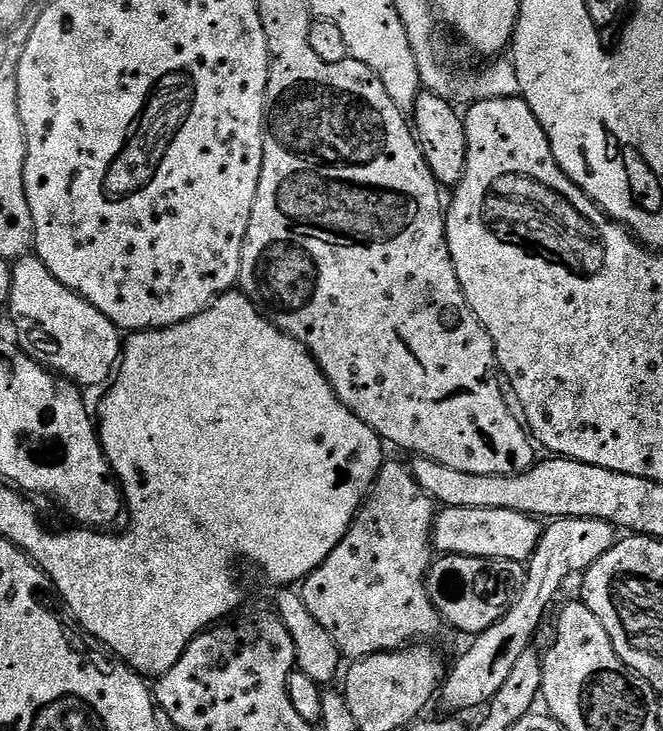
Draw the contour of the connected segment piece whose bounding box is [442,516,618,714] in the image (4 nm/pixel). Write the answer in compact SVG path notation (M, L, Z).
M565 516L553 519L552 524L543 529L540 541L534 554L526 561L526 575L520 589L520 595L510 606L510 610L494 626L485 632L479 633L476 640L456 660L456 665L451 665L446 679L442 684L444 704L449 708L449 713L464 714L467 708L483 709L488 701L502 690L506 677L514 670L514 665L522 654L526 654L532 647L532 639L552 604L552 599L560 592L560 587L572 575L583 574L588 567L602 554L612 549L618 539L618 532L613 525L598 518L566 518Z

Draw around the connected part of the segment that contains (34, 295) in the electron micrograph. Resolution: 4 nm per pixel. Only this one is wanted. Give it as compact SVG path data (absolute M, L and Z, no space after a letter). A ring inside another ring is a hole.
M29 254L22 257L20 260L12 264L12 289L6 301L8 312L12 315L12 324L16 327L15 339L18 341L19 347L23 348L25 352L29 353L33 360L39 360L45 368L51 370L53 373L62 374L63 379L79 386L81 389L96 388L107 385L113 379L114 373L120 363L122 355L122 332L121 329L114 326L114 322L110 322L110 318L106 318L106 314L102 314L102 310L98 310L94 306L90 306L90 302L86 302L74 290L70 290L62 282L58 282L58 278L54 278L54 274L50 274L50 270L40 257L35 254Z

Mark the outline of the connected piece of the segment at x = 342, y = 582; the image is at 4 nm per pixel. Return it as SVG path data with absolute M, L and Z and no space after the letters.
M385 459L384 465L378 470L378 478L372 484L372 490L368 493L368 498L360 507L356 517L352 519L352 525L348 527L346 538L342 538L342 542L338 542L338 546L334 546L334 550L330 550L330 554L326 558L326 562L322 562L322 566L318 566L308 575L302 582L299 589L300 597L306 602L306 610L310 610L310 614L314 614L314 619L318 621L322 627L328 631L330 638L334 638L334 642L340 648L341 657L347 658L349 661L355 662L363 656L373 656L379 652L399 652L402 648L407 648L413 642L428 642L431 636L436 636L442 629L442 621L438 610L432 605L432 599L428 593L428 585L426 577L428 569L434 563L434 545L432 542L432 525L436 523L438 515L437 505L431 496L426 494L426 490L422 490L422 486L418 486L418 482L414 478L411 467L407 463L403 464L400 460Z

